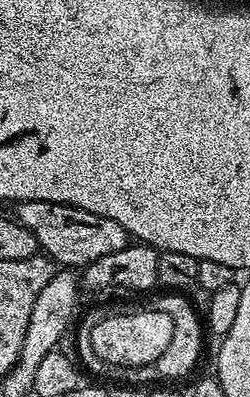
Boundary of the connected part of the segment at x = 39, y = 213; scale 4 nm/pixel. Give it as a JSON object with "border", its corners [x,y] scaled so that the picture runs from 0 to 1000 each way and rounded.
{"border":[[[92,504],[68,516],[64,552],[128,589],[144,589],[144,610],[156,627],[216,657],[220,668],[252,678],[328,680],[344,668],[416,650],[416,640],[464,640],[464,630],[496,630],[528,610],[520,587],[480,569],[480,559],[448,559],[448,549],[416,549],[400,539],[368,539],[352,529],[320,529],[284,514],[228,514],[224,509],[176,509],[172,504]]]}

